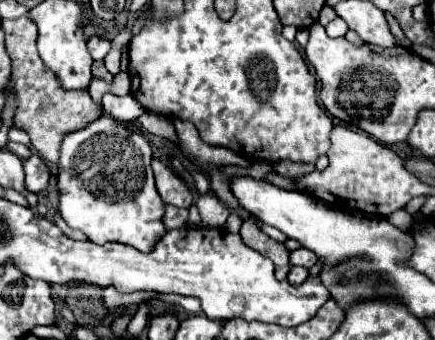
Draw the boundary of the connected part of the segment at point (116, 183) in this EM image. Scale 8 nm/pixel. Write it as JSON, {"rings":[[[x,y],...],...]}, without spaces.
{"rings":[[[100,116],[90,126],[70,132],[60,148],[60,162],[58,162],[58,192],[60,192],[60,216],[70,228],[82,230],[88,240],[96,244],[104,242],[120,242],[130,244],[142,252],[152,250],[152,246],[164,236],[166,228],[162,224],[164,216],[164,202],[160,200],[154,176],[152,176],[152,150],[146,138],[122,122],[112,120],[110,116]]]}

